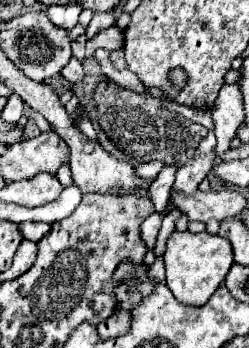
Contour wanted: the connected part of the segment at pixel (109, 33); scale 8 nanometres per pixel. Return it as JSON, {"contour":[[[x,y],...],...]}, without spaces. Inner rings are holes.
{"contour":[[[112,26],[112,28],[100,32],[96,38],[86,42],[86,58],[94,56],[96,48],[106,48],[108,52],[112,52],[112,50],[122,48],[122,46],[124,46],[124,32],[116,26]]]}

